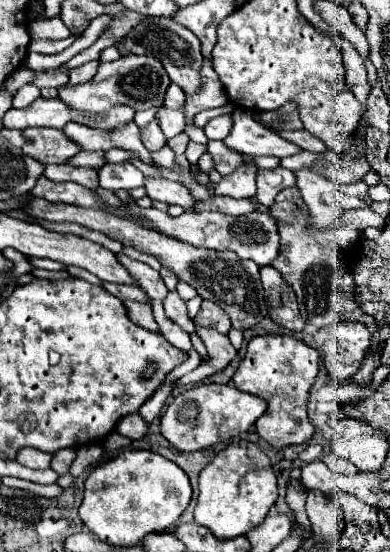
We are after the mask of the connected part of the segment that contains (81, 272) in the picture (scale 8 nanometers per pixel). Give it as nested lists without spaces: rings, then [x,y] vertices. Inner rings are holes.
[[[69,266],[66,268],[66,271],[68,271],[68,273],[70,273],[70,275],[74,278],[85,279],[91,284],[96,284],[97,286],[101,286],[101,280],[94,274],[88,272],[85,269],[78,268],[75,266]]]

